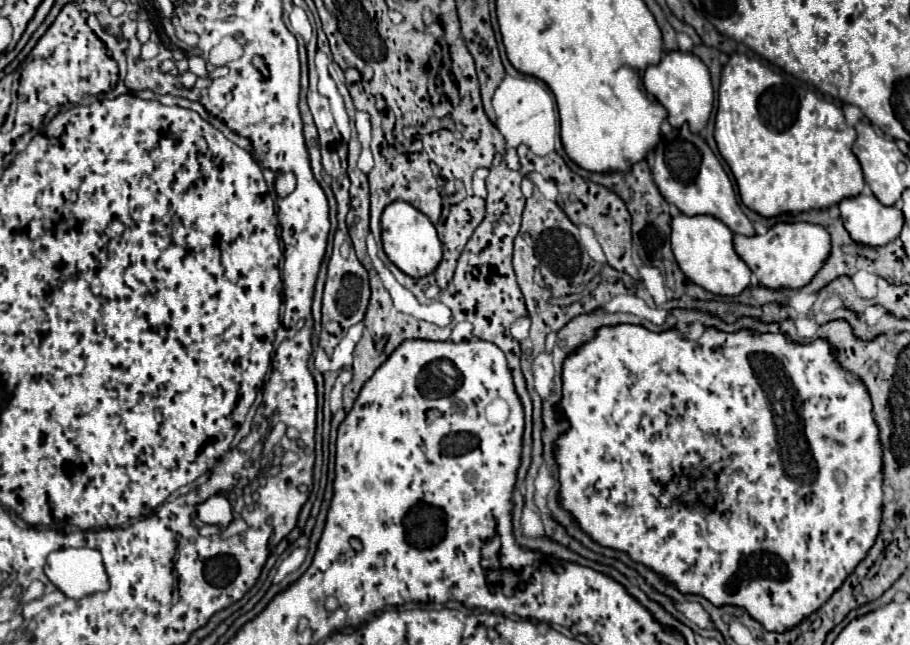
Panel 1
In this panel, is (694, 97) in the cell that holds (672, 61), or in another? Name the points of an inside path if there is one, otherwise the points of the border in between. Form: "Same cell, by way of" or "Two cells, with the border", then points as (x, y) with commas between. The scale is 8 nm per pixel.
Same cell, by way of (693, 75)

